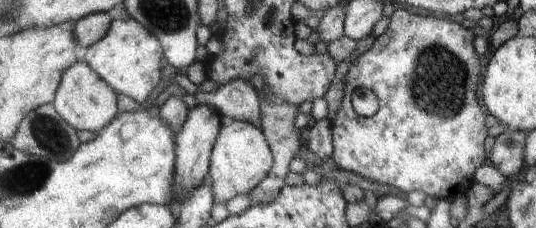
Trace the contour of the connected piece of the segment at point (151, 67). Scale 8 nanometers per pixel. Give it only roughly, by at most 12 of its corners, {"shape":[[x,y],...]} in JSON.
{"shape":[[115,19],[82,60],[117,94],[147,103],[162,43]]}

